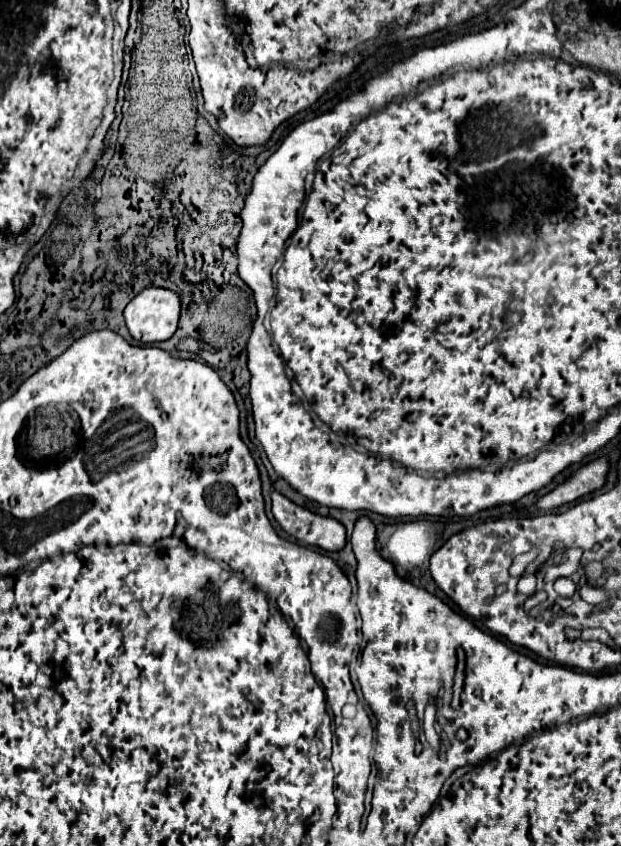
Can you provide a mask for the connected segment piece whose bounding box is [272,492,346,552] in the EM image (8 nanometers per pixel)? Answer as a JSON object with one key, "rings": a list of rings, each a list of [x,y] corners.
{"rings":[[[280,492],[272,494],[272,514],[288,536],[294,536],[304,544],[318,546],[326,552],[336,552],[346,546],[346,530],[340,522],[312,514],[284,498]]]}

